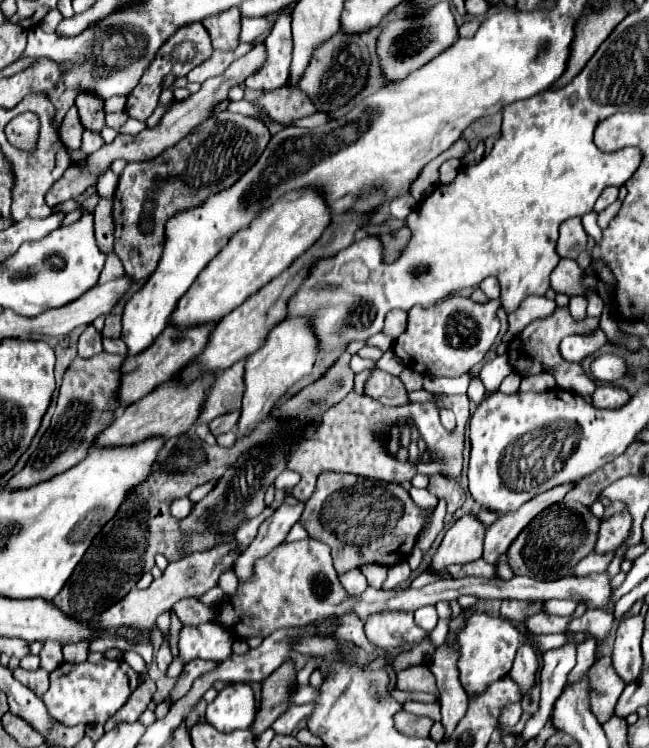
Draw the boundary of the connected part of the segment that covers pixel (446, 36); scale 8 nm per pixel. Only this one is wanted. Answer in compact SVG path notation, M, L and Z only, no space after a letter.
M446 2L436 4L434 8L426 10L422 16L414 20L394 20L382 28L378 38L378 56L382 60L382 70L388 80L402 80L410 72L418 70L442 50L452 46L458 40L458 28L454 22L454 14Z

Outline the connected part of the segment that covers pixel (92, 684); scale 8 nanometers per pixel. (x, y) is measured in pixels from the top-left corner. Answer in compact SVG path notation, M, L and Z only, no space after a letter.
M102 660L100 664L68 664L64 662L50 674L50 688L42 696L50 716L64 726L104 724L128 700L140 684L140 676L122 660Z

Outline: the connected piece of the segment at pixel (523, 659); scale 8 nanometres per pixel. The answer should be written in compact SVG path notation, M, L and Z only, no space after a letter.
M522 644L520 652L516 652L516 660L514 660L510 676L518 682L524 694L534 686L534 674L538 666L540 662L538 662L538 654L534 652L534 648L530 644Z

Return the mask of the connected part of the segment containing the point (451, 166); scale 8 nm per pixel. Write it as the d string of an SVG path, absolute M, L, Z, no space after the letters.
M452 158L445 161L439 168L440 183L450 184L453 182L461 168L461 162L458 159Z

